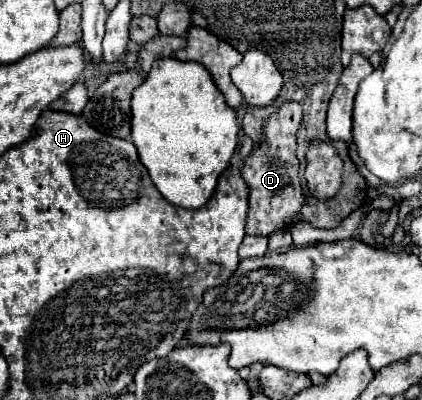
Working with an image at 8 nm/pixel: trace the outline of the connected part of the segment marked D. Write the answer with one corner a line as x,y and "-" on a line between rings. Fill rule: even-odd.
285,103
279,111
275,111
265,125
263,141
255,147
251,157
245,161
241,169
241,177
249,185
249,211
245,231
247,235
269,235
277,229
287,229
301,205
305,203
301,195
301,185
297,179
299,161
297,161
297,129
301,123
301,105

